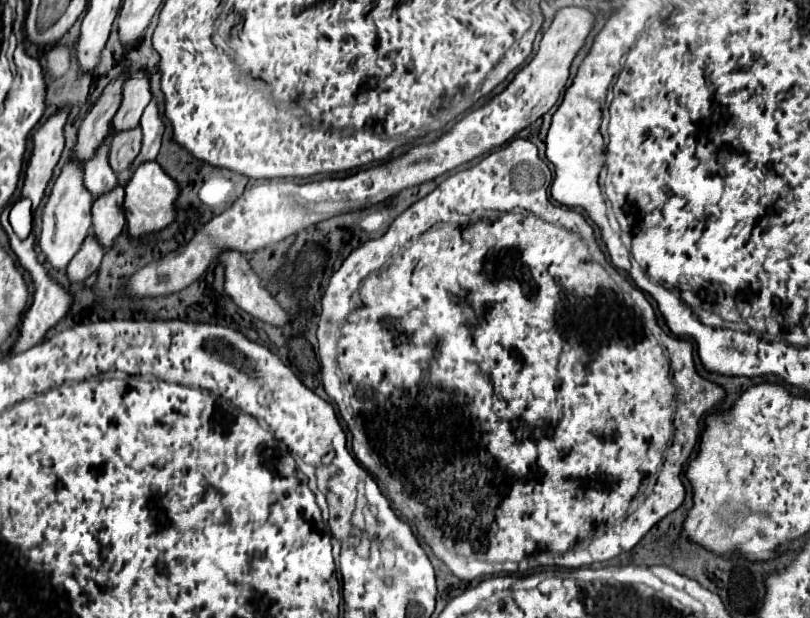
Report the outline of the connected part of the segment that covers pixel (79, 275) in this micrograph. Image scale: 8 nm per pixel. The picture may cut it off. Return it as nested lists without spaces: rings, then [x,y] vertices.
[[[89,231],[89,235],[85,237],[83,245],[79,247],[77,255],[71,259],[69,267],[67,267],[67,275],[73,283],[83,283],[91,273],[95,273],[101,265],[105,249],[101,247],[101,243],[97,241],[95,233]]]

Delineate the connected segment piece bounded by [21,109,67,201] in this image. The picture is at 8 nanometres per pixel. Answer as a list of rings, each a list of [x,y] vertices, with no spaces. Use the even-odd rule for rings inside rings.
[[[61,109],[57,111],[53,117],[47,119],[47,123],[43,123],[35,135],[33,135],[33,153],[31,153],[31,159],[29,159],[29,165],[27,165],[27,171],[25,171],[25,181],[23,181],[23,189],[21,189],[21,195],[31,195],[31,201],[33,201],[33,195],[45,195],[45,187],[53,175],[53,169],[61,157],[61,151],[63,151],[63,145],[65,145],[65,139],[63,139],[63,125],[67,121],[67,109]]]

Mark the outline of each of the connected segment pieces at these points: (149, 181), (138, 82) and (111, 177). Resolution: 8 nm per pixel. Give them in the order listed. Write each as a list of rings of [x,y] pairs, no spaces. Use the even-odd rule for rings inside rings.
[[[147,161],[141,163],[129,185],[125,187],[125,217],[127,217],[127,231],[131,237],[141,237],[153,231],[161,231],[163,227],[167,227],[173,219],[175,219],[175,197],[179,193],[177,183],[159,167],[159,163],[155,161]]]
[[[137,69],[123,87],[123,103],[113,117],[115,131],[131,129],[139,125],[141,113],[151,101],[151,75],[145,69]]]
[[[109,127],[109,137],[105,137],[101,141],[101,145],[95,149],[93,157],[85,163],[85,185],[93,195],[101,195],[117,183],[115,171],[109,165],[109,149],[111,149],[113,135],[115,135],[115,131],[113,131],[113,127]]]

